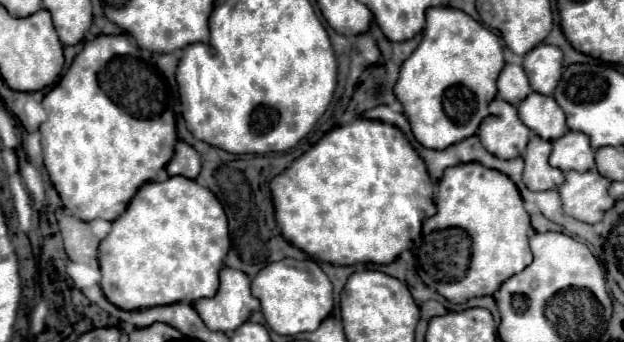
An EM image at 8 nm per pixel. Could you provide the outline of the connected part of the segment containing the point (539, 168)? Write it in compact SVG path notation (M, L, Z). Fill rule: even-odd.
M537 134L531 136L529 148L525 148L525 172L523 182L529 190L555 190L563 184L563 172L549 166L547 158L551 154L551 142L541 140Z

